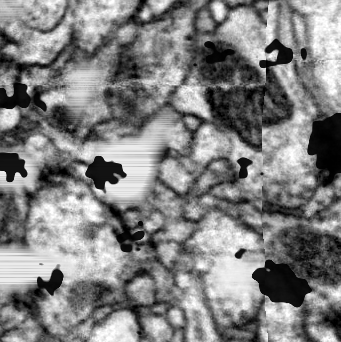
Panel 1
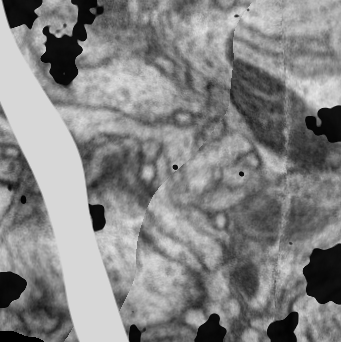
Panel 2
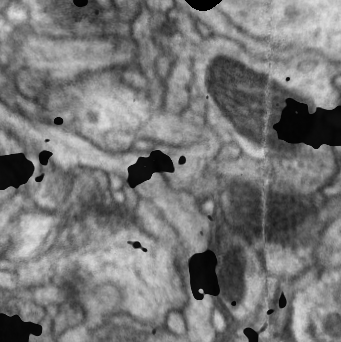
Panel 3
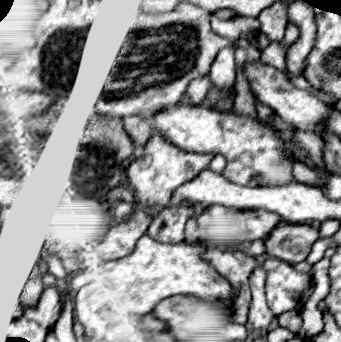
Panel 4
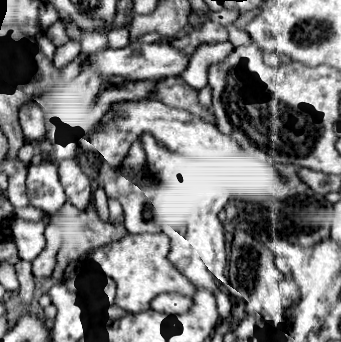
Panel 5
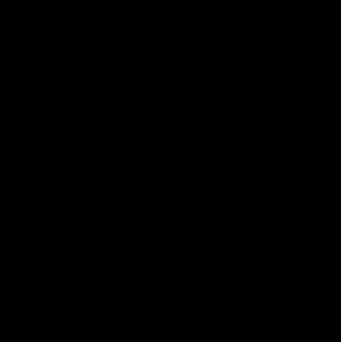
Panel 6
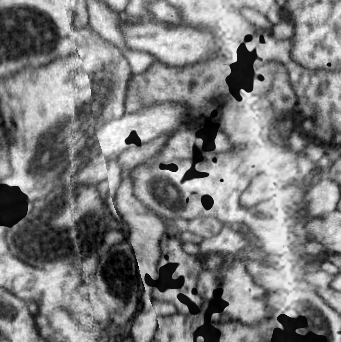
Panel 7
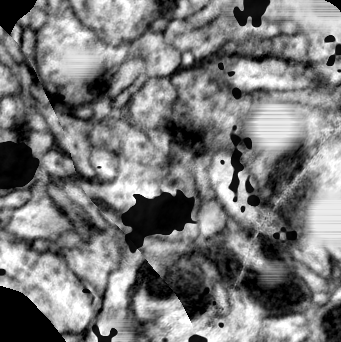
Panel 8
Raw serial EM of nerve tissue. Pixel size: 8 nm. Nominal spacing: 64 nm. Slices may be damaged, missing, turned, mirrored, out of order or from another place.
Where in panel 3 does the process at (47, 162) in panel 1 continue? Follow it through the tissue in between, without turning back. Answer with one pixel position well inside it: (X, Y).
(219, 322)

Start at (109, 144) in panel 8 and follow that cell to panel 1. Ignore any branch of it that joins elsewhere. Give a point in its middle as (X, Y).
(157, 330)

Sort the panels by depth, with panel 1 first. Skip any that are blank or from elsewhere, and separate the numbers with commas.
1, 2, 3, 4, 5, 7, 8

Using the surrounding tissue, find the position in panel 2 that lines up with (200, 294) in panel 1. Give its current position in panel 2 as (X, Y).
(91, 113)

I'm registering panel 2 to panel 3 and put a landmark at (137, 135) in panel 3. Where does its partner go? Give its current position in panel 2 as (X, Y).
(174, 106)

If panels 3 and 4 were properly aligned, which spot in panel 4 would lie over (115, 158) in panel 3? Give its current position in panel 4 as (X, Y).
(231, 189)

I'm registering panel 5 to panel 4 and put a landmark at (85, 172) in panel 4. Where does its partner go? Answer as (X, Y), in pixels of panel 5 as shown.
(259, 216)

